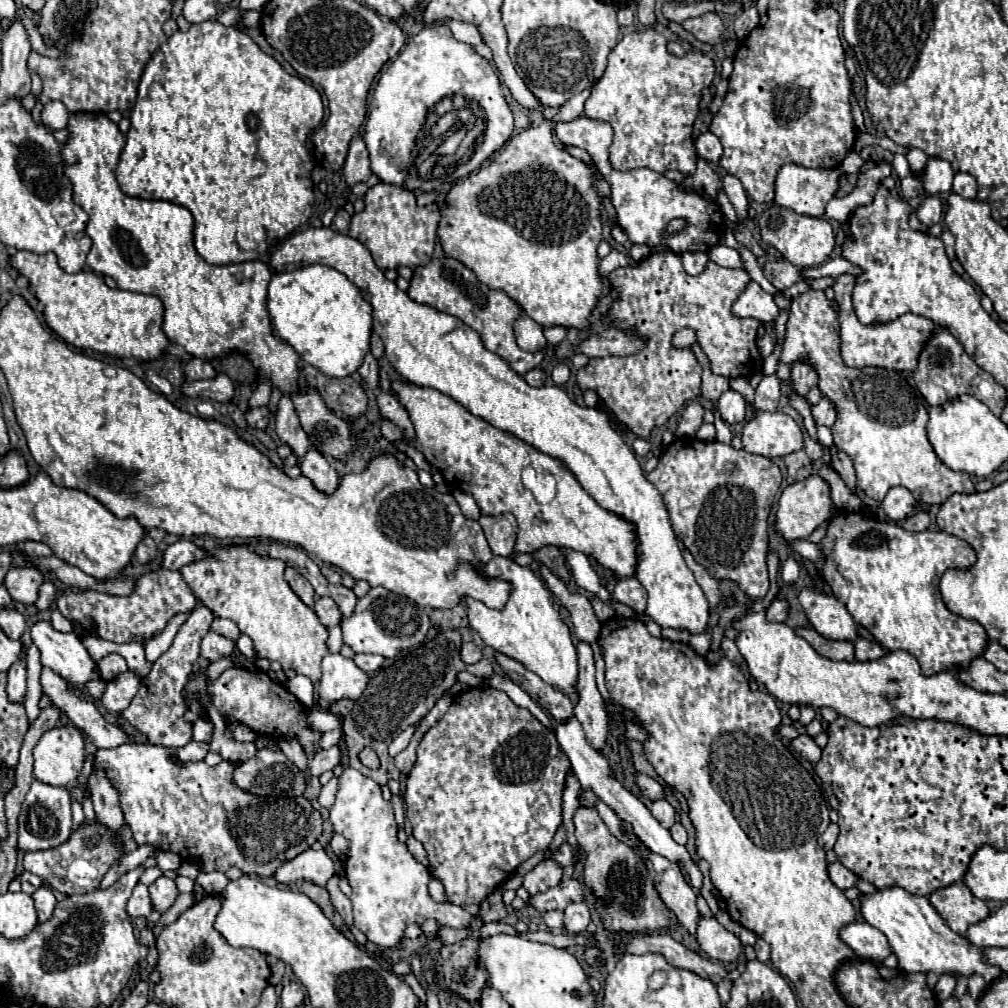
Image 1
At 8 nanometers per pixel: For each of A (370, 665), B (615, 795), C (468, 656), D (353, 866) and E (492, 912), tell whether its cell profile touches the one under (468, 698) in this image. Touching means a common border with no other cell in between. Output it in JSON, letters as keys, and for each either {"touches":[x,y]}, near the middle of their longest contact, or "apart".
{"A":"apart","B":{"touches":[563,749]},"C":"apart","D":{"touches":[454,903]},"E":{"touches":[489,894]}}

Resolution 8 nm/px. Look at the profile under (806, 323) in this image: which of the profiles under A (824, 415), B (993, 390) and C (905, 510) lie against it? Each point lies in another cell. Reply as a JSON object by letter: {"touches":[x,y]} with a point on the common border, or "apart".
{"A":{"touches":[834,407]},"B":{"touches":[922,397]},"C":{"touches":[905,488]}}

